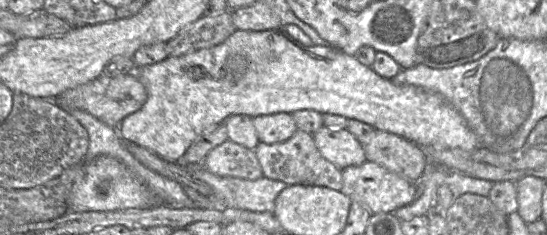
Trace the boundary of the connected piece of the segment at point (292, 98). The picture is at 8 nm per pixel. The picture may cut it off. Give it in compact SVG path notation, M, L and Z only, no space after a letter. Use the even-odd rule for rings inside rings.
M283 27L264 31L236 30L221 44L182 56L168 56L155 64L137 67L134 73L145 86L147 99L138 111L120 122L117 131L126 142L145 147L168 162L181 160L186 150L200 136L223 124L231 115L242 114L253 118L280 112L292 114L297 110L315 110L320 114L329 113L359 120L420 147L469 152L482 146L464 117L442 95L383 78L354 56L330 45L305 46L291 37ZM230 55L246 58L247 71L244 74L233 73L228 69Z

